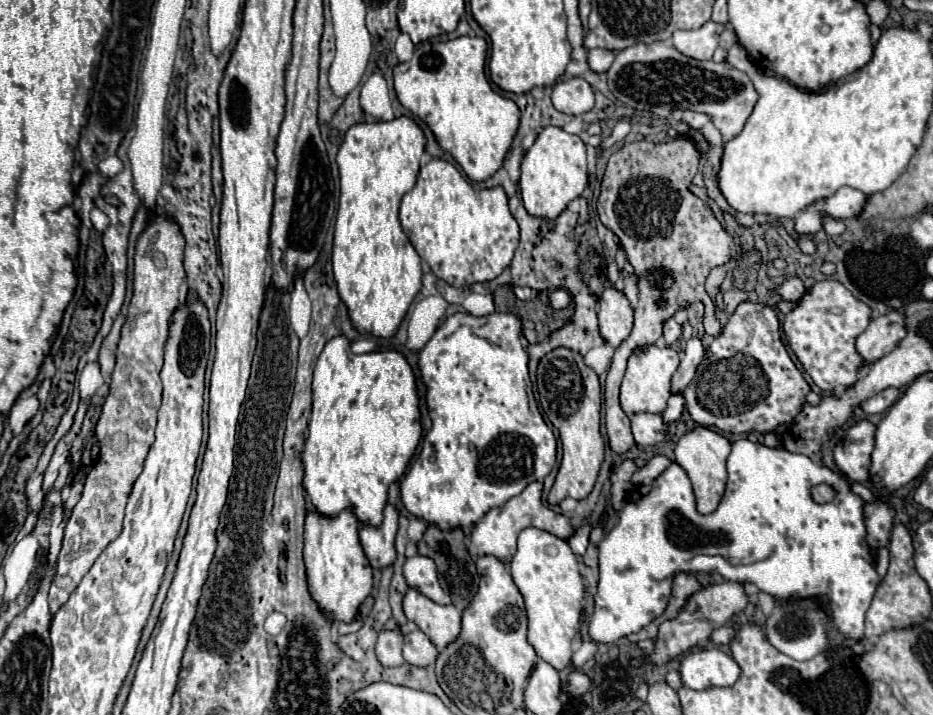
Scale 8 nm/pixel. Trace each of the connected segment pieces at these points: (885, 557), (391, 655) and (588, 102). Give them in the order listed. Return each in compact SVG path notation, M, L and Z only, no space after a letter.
M881 548L875 552L875 570L877 570L879 578L883 578L887 574L887 566L889 566L889 550Z
M399 624L393 630L383 628L379 632L375 650L377 650L377 658L383 666L401 666L403 664L401 648L403 648L403 634L401 634Z
M567 78L567 80L559 80L553 86L553 94L551 94L553 106L563 112L563 114L571 114L571 116L579 116L589 112L595 106L595 96L593 96L593 88L585 78Z

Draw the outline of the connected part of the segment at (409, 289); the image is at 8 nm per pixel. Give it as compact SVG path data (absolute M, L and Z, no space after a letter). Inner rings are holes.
M399 116L381 122L359 122L351 126L343 138L337 152L339 176L341 176L341 196L335 222L333 240L333 272L337 280L337 290L341 300L349 308L353 326L359 332L369 332L375 336L393 336L409 304L421 288L421 258L399 222L399 202L417 180L421 156L425 152L425 134L419 124L409 116Z

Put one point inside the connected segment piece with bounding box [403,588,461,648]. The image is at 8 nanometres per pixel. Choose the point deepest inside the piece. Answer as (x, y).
(442, 624)

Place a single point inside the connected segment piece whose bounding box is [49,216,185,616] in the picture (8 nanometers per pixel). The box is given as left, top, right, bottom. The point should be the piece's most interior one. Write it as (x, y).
(125, 430)

